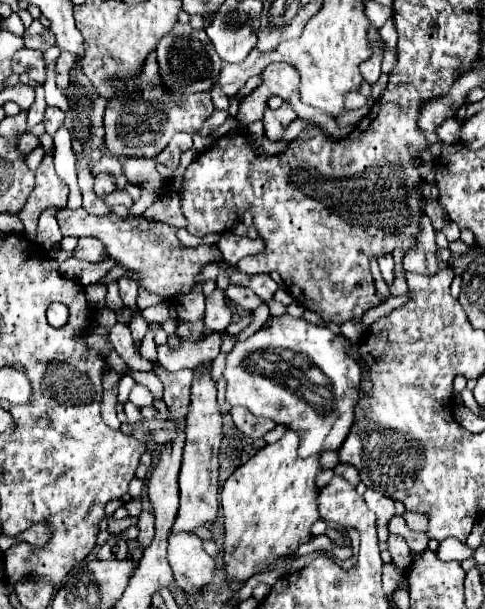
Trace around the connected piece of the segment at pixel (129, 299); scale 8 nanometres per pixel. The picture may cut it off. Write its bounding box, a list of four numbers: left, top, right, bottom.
[118,278,139,309]

